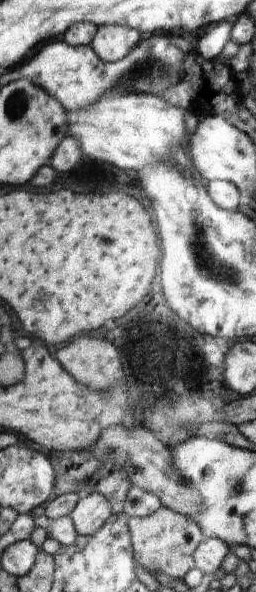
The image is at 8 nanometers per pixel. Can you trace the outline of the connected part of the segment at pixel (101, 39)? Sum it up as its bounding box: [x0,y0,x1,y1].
[90,24,140,62]

